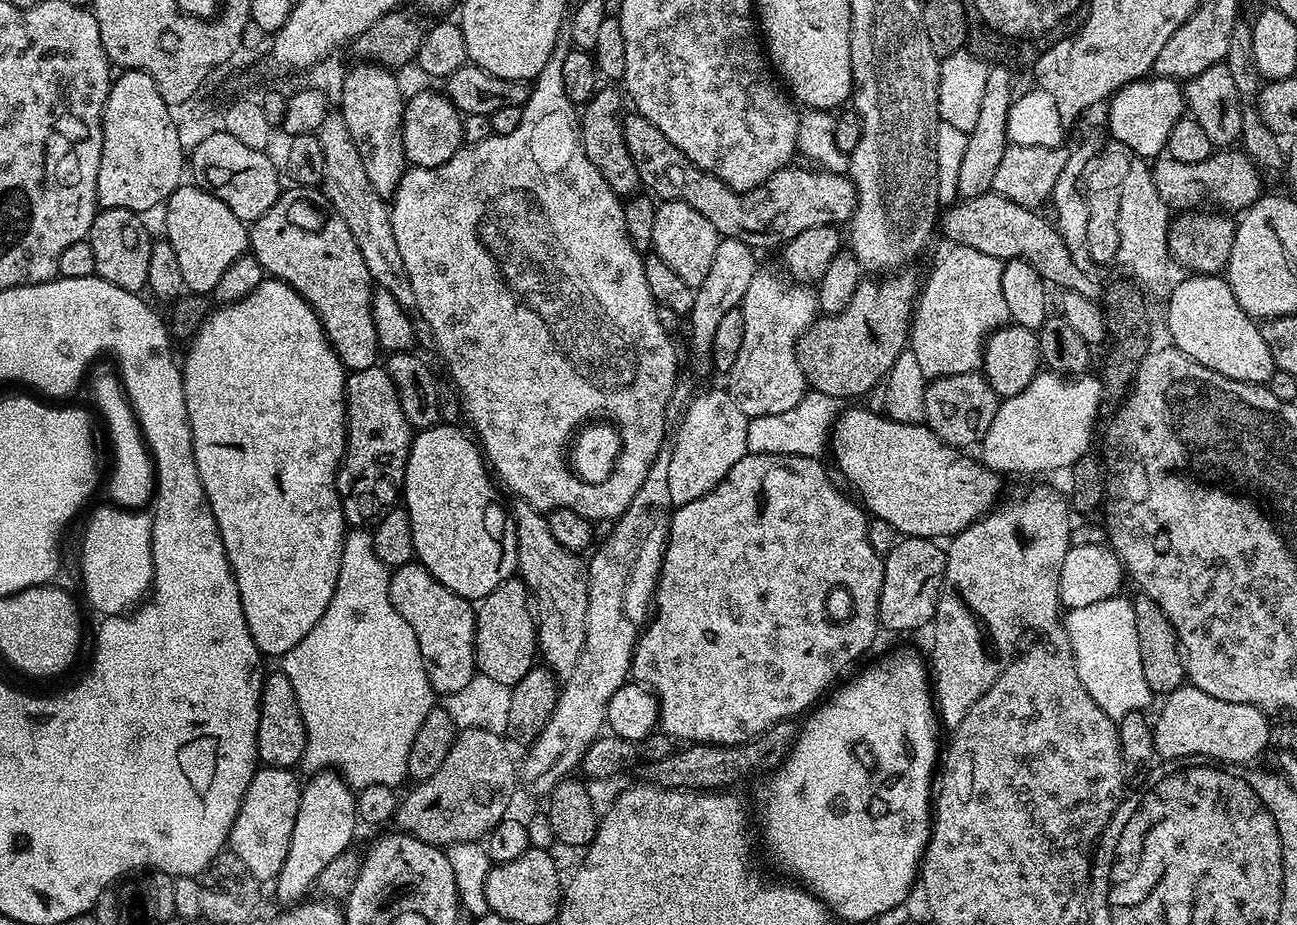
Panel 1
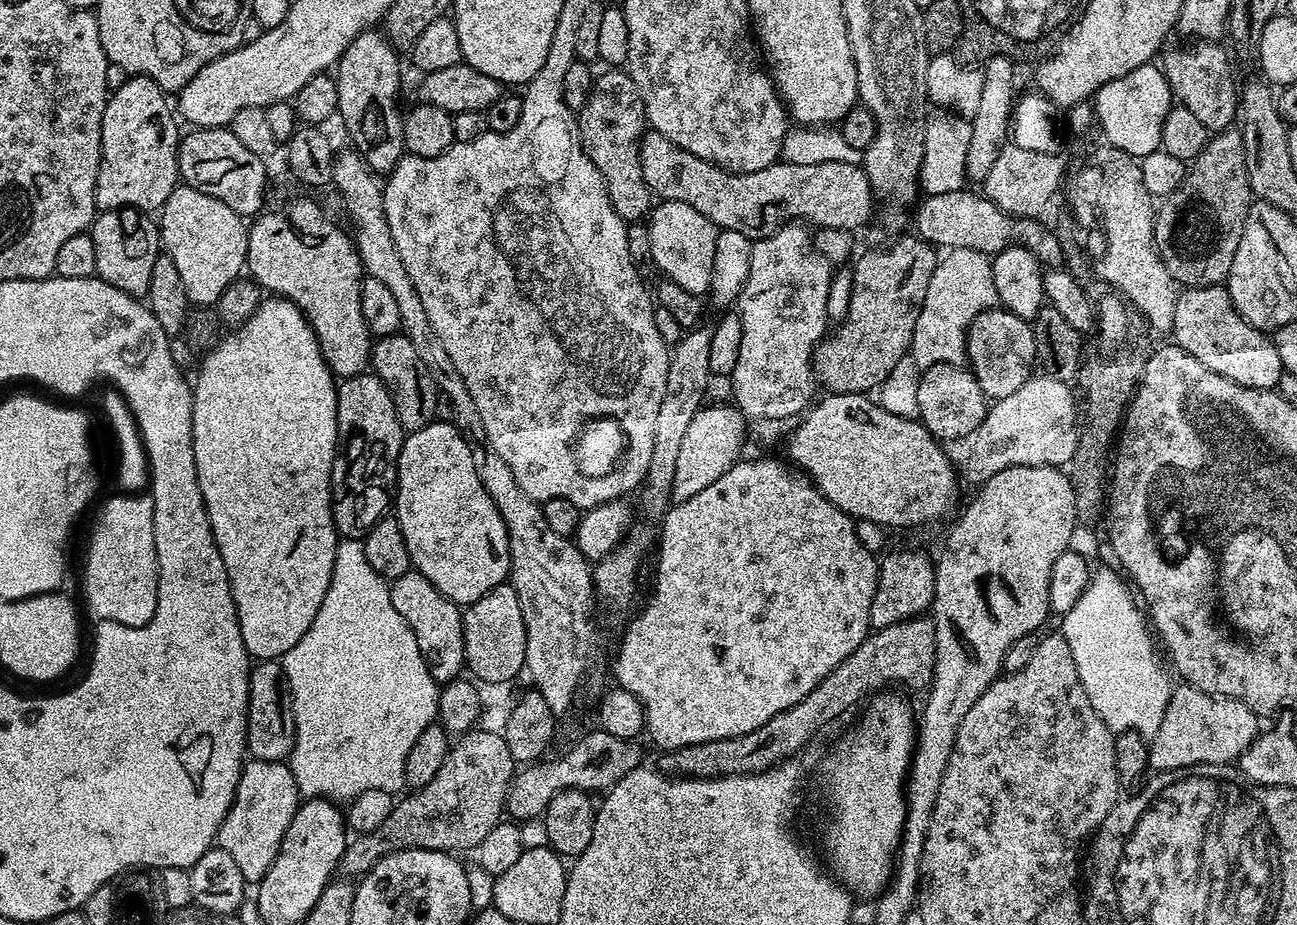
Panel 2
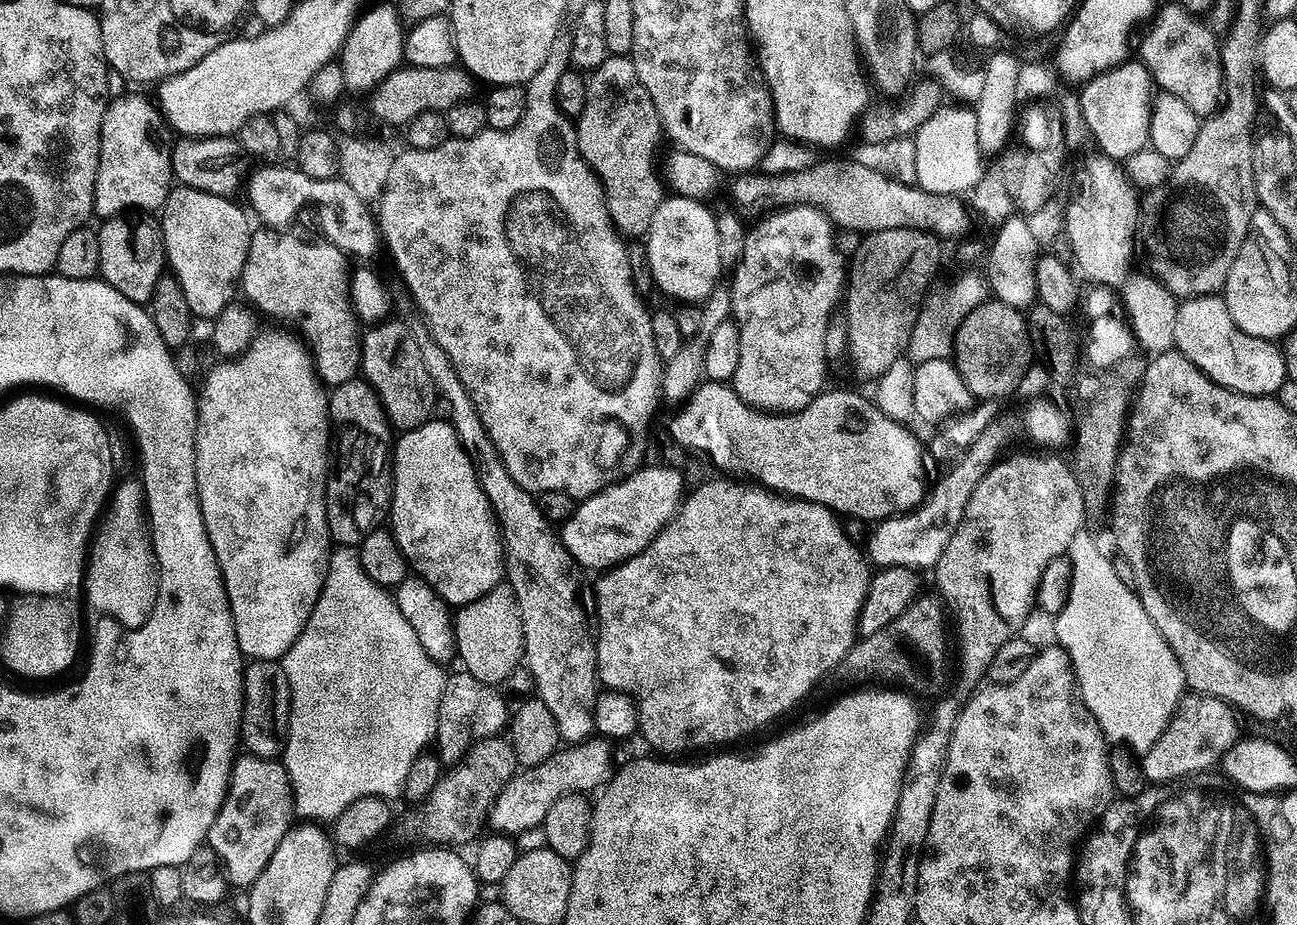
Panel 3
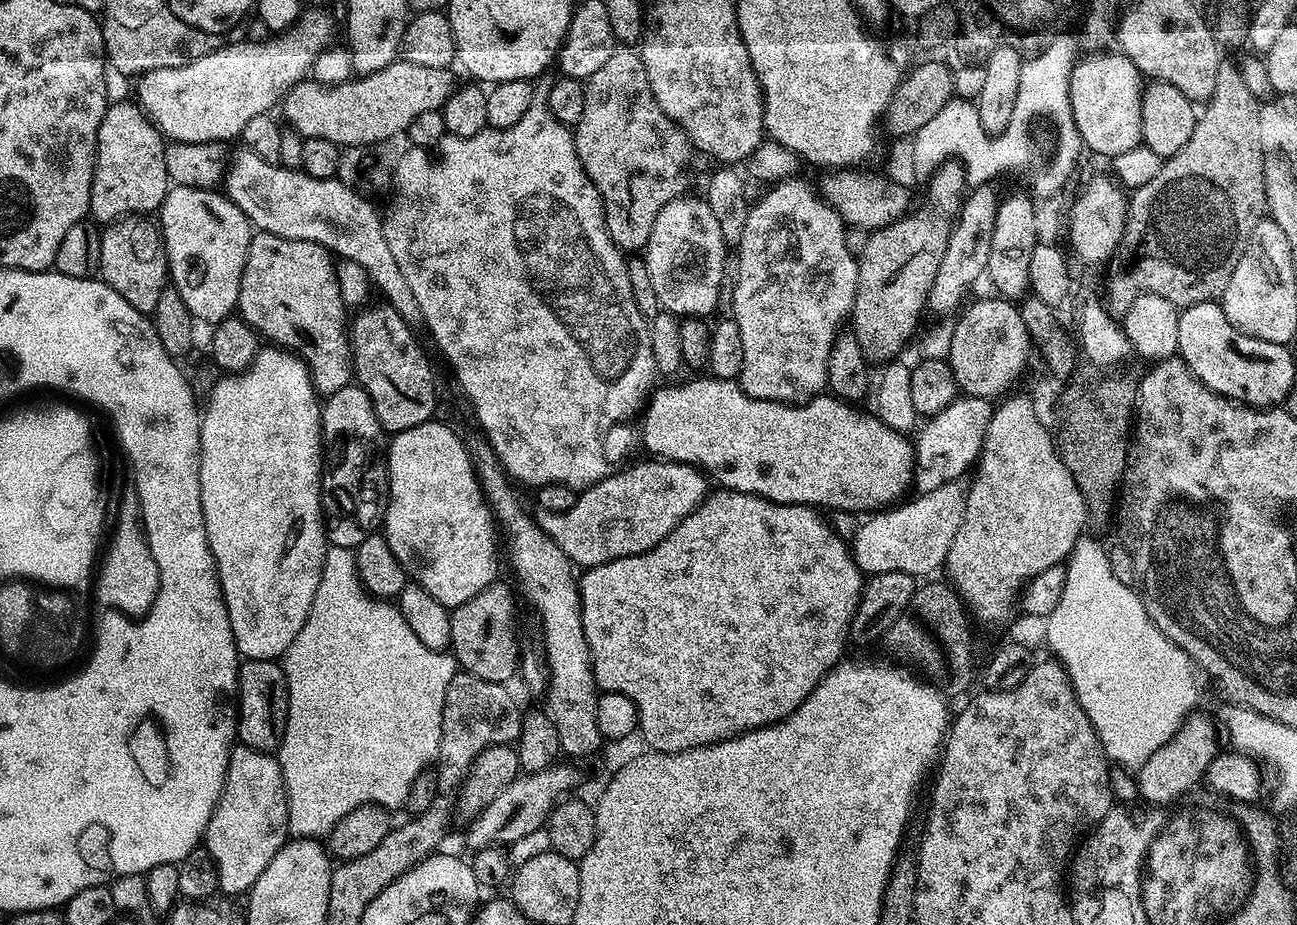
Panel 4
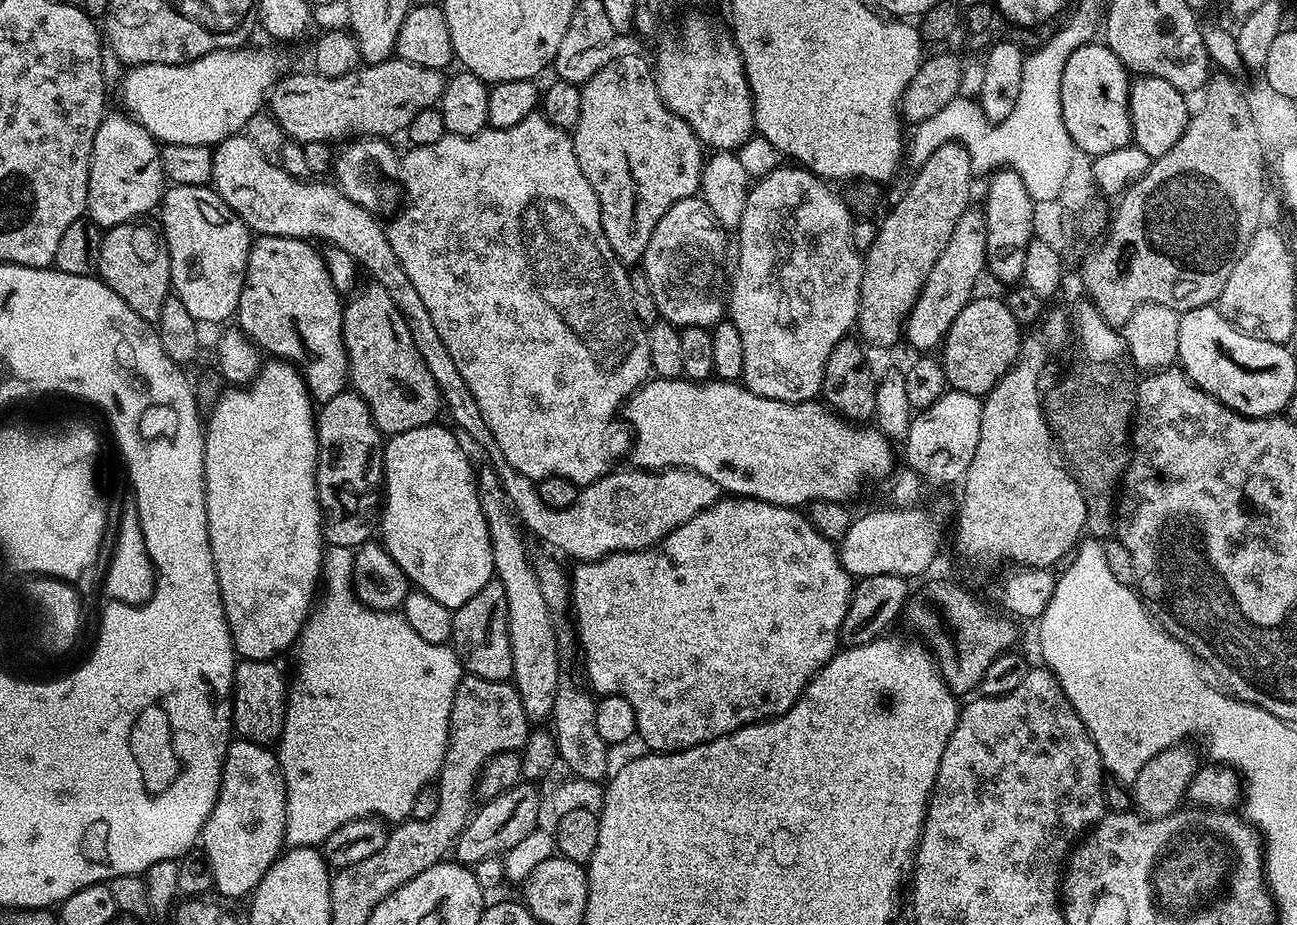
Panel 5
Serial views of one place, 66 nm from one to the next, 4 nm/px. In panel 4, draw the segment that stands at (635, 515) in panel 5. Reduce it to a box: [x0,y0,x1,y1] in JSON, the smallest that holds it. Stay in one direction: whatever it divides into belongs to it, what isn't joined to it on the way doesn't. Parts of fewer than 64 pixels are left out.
[538,459,709,570]

